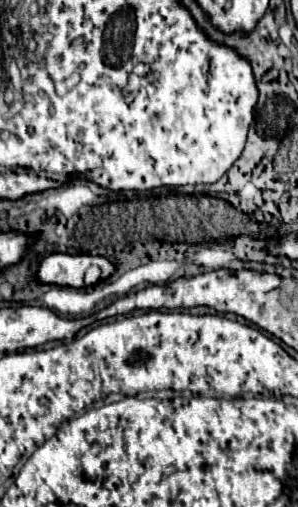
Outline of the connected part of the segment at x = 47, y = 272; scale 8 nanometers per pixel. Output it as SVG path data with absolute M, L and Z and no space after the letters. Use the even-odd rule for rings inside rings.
M49 254L41 262L37 282L55 284L55 286L69 286L69 288L83 288L83 274L93 264L101 268L101 280L105 280L113 274L113 264L103 256Z

